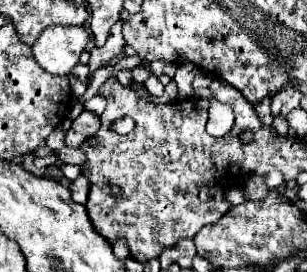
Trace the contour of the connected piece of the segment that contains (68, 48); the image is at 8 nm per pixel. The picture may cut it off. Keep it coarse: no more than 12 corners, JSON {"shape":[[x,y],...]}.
{"shape":[[50,26],[32,52],[46,72],[70,74],[88,44],[84,26]]}

